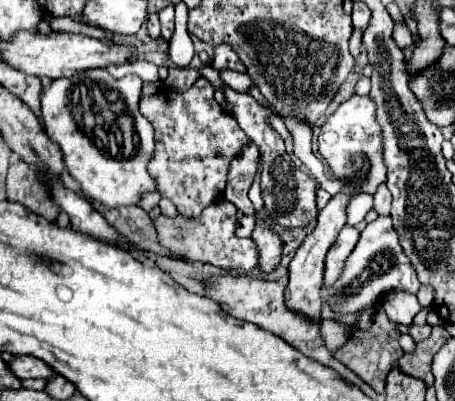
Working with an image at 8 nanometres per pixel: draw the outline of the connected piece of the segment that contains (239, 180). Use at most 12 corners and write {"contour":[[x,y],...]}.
{"contour":[[253,142],[233,158],[225,198],[253,216],[247,196],[257,172],[259,150]]}

